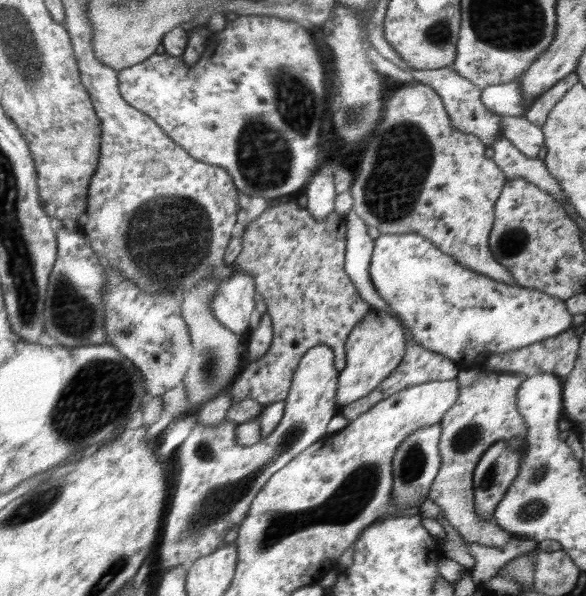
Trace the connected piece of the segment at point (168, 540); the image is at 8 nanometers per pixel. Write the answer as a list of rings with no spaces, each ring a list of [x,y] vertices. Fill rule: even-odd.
[[[327,345],[310,348],[301,357],[292,383],[283,401],[282,419],[277,423],[272,433],[251,446],[241,446],[236,441],[236,423],[224,419],[215,426],[201,426],[197,421],[191,433],[178,446],[175,453],[177,478],[175,478],[175,494],[171,500],[171,508],[165,514],[163,524],[165,530],[159,545],[158,569],[167,571],[180,565],[187,568],[201,556],[207,556],[216,547],[223,544],[227,532],[240,525],[247,517],[251,502],[259,494],[272,474],[283,468],[292,458],[301,454],[308,446],[317,443],[326,433],[329,421],[338,413],[336,390],[339,371],[334,365],[334,352]]]

